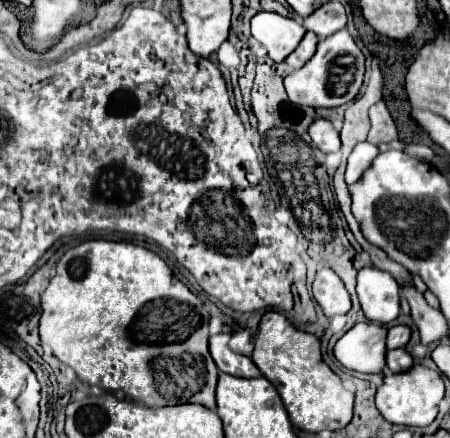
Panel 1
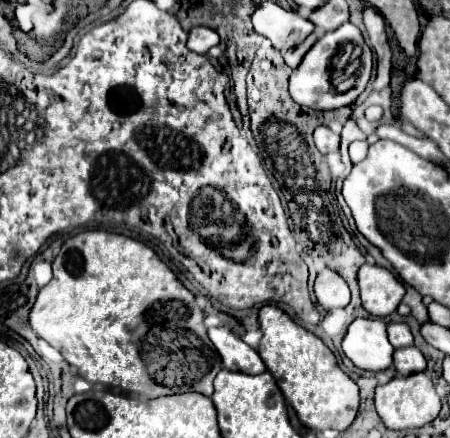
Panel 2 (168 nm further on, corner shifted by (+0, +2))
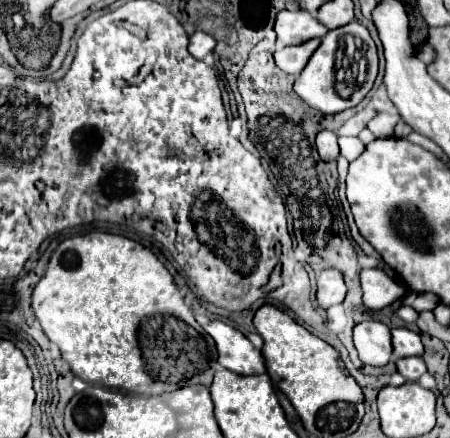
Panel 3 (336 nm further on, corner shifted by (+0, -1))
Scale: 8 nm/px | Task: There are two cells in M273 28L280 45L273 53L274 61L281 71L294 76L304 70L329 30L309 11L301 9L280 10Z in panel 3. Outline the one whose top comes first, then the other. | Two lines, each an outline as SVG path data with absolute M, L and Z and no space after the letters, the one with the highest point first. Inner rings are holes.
M306 10L281 11L277 13L274 31L280 46L296 46L328 33L315 16Z
M315 38L296 46L278 46L273 53L274 61L284 73L298 76L320 43L321 38Z

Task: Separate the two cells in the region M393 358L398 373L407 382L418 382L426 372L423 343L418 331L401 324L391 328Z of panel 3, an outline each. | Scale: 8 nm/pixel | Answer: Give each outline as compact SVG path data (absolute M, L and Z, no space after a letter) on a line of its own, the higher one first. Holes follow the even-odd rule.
M404 324L392 326L391 344L394 359L423 356L424 348L419 332L407 328Z
M423 356L403 357L394 359L398 373L406 379L407 382L418 382L426 372L426 362Z

